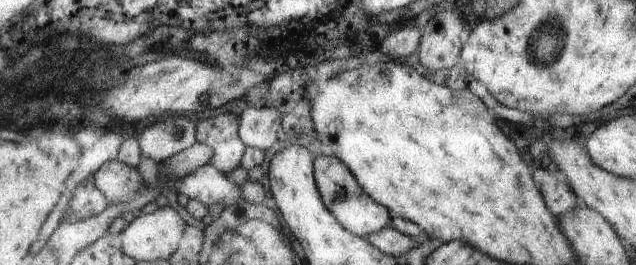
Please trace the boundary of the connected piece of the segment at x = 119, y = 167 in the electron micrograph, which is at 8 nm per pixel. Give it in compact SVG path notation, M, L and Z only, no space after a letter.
M118 159L104 163L94 173L94 178L111 204L133 199L144 186L137 166L127 165Z

